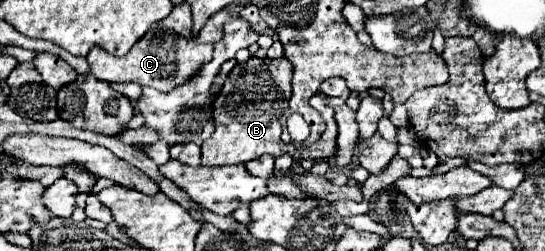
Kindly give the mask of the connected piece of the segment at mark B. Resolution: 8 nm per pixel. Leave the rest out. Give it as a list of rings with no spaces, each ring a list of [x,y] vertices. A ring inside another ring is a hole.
[[[250,57],[246,63],[238,63],[232,73],[228,75],[220,95],[212,103],[212,119],[214,119],[214,133],[202,143],[202,165],[234,165],[234,163],[248,163],[262,155],[290,155],[294,161],[300,159],[320,159],[332,157],[336,145],[336,121],[334,111],[330,109],[328,115],[328,129],[320,137],[318,143],[310,145],[308,149],[300,149],[288,145],[280,139],[280,113],[288,107],[292,95],[292,65],[282,59],[258,59]]]

